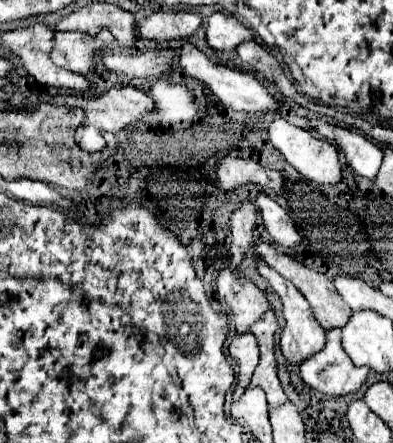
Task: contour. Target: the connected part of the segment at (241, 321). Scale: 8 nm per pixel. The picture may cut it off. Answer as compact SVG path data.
M221 270L217 276L217 298L237 334L245 334L267 310L273 310L265 292L237 272Z

